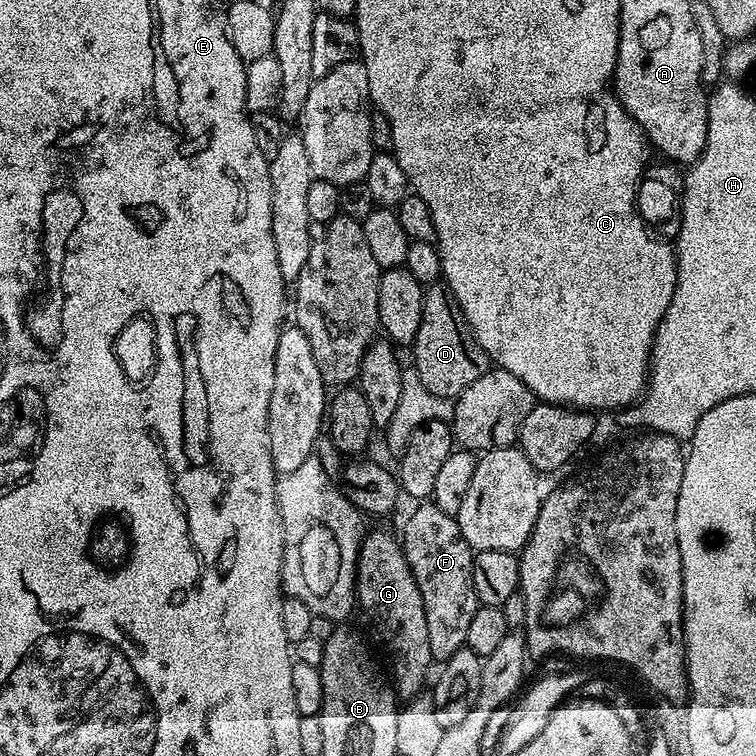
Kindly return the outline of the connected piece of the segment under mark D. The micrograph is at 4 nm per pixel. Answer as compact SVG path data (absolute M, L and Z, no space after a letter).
M440 282L431 285L424 293L422 326L418 326L418 334L412 339L410 351L416 359L414 371L419 374L422 386L438 398L452 400L462 395L466 386L478 382L478 378L490 370L486 350L478 346L458 302Z

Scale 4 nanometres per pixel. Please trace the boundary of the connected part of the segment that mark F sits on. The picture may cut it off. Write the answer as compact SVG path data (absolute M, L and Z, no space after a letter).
M420 502L413 508L416 509L409 514L404 524L402 543L406 562L410 562L410 570L422 594L430 654L433 661L443 662L467 645L466 634L470 630L470 621L482 606L474 590L474 549L468 545L466 538L462 538L462 530L455 516L438 510L438 506L431 502Z

